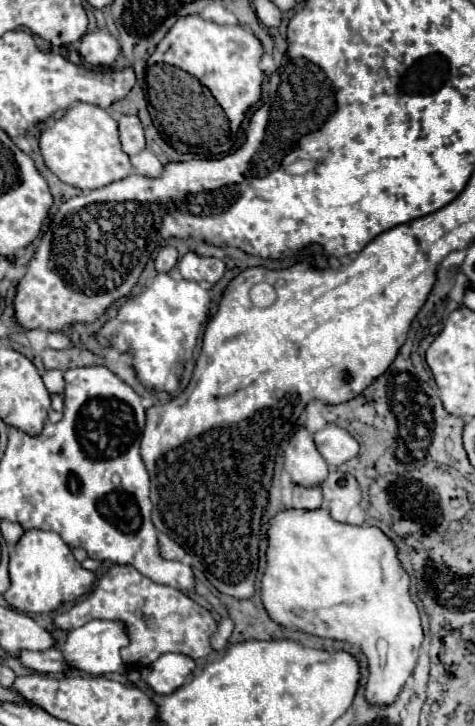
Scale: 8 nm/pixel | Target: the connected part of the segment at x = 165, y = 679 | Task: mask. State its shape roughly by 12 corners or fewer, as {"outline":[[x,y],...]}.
{"outline":[[163,654],[141,668],[143,682],[171,694],[193,674],[185,654]]}

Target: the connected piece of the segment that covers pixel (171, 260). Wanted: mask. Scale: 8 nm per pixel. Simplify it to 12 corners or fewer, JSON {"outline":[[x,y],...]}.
{"outline":[[163,246],[157,254],[157,272],[171,272],[177,264],[175,246]]}

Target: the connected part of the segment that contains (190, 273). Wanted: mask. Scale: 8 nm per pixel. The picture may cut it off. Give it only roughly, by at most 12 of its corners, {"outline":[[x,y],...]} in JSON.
{"outline":[[187,252],[179,272],[187,280],[215,284],[225,274],[223,260]]}

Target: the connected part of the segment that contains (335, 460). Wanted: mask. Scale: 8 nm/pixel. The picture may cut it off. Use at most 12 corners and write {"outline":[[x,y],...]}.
{"outline":[[335,424],[315,434],[329,466],[357,456],[357,440]]}

